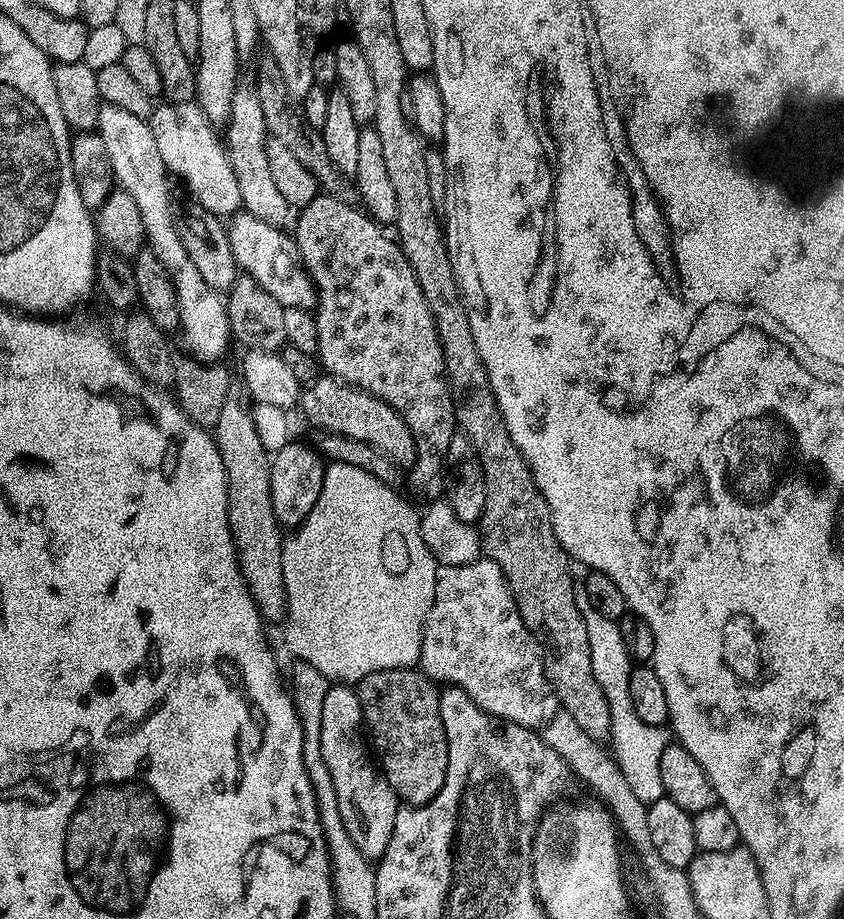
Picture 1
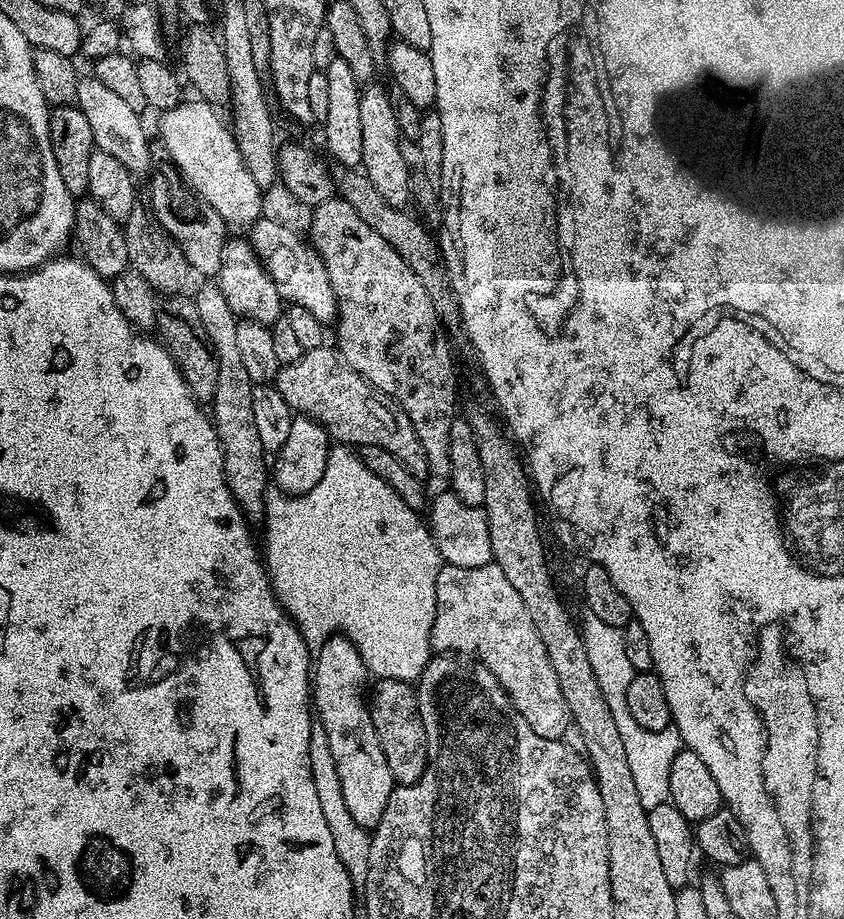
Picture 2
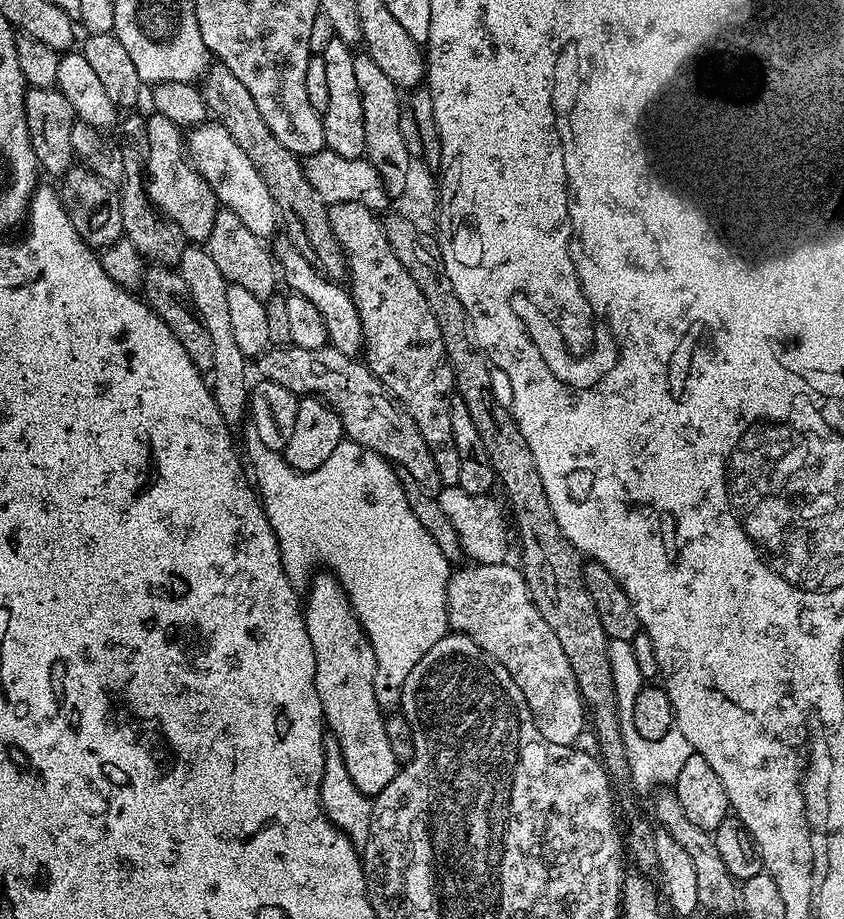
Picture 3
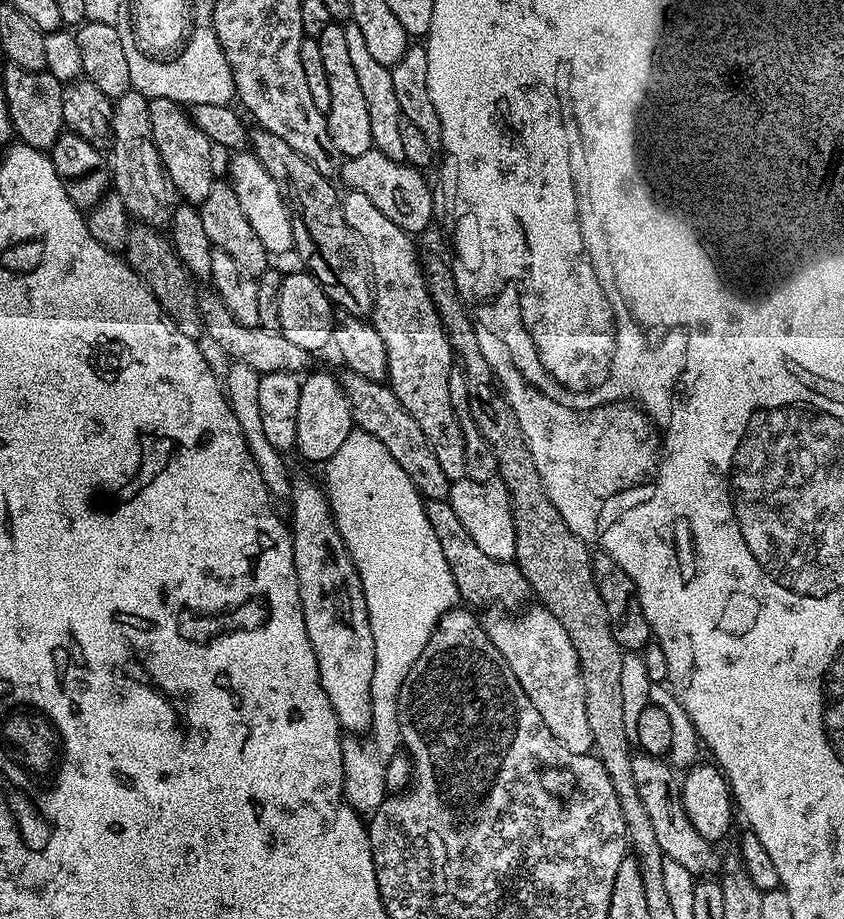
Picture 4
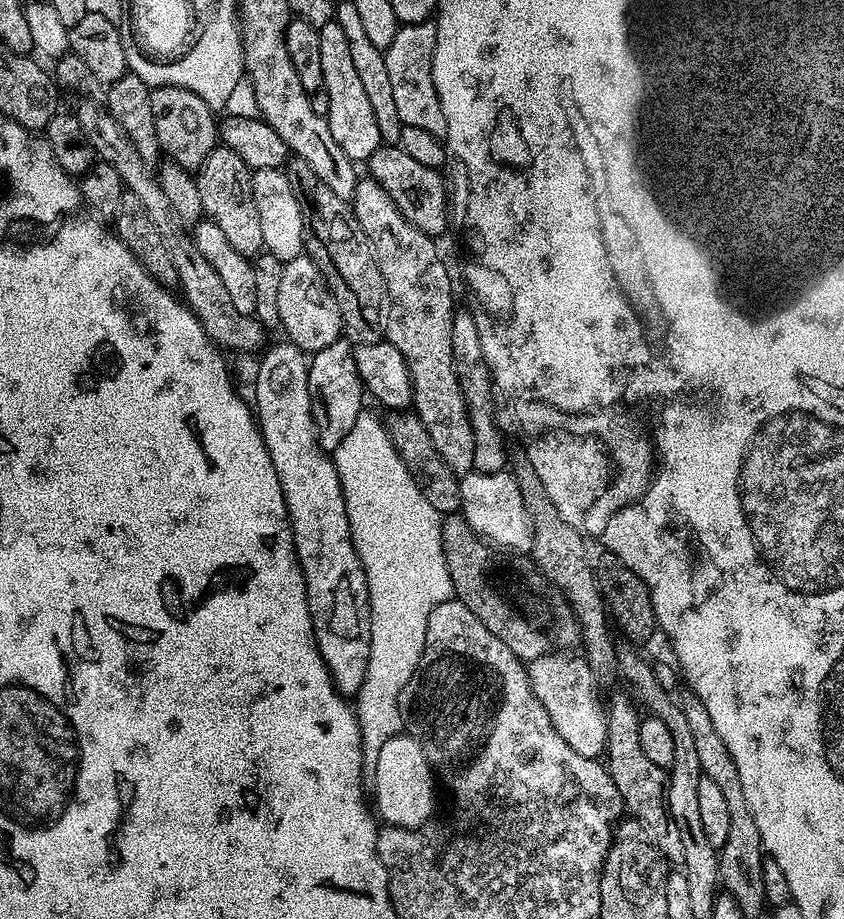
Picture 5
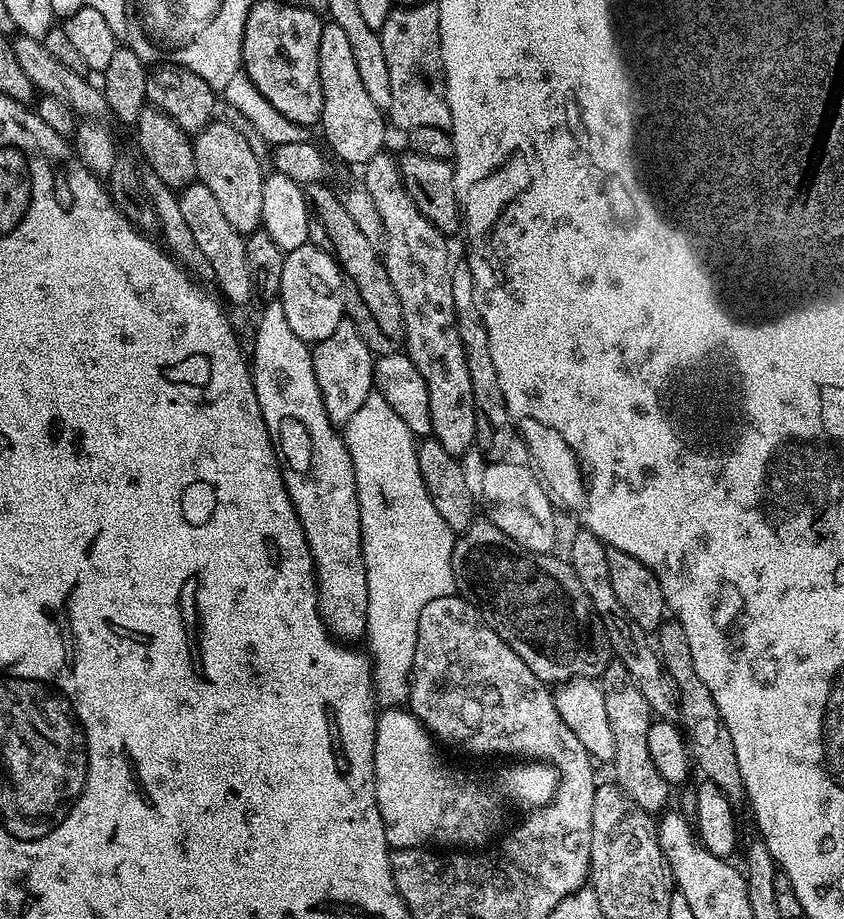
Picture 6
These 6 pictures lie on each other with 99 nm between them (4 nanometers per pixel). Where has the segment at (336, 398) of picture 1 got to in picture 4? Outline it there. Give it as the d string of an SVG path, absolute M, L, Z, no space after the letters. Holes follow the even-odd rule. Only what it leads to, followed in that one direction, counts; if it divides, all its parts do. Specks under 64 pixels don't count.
M204 294L200 296L200 313L204 323L204 336L207 339L212 339L229 356L227 358L229 361L241 364L242 366L250 366L250 370L261 374L266 372L300 374L309 367L307 364L308 360L310 360L310 353L302 350L302 346L294 346L294 342L290 342L290 338L286 338L279 331L271 332L259 326L254 328L242 326L230 314L230 310L226 310L220 295L211 295L206 296ZM345 371L342 376L344 393L352 407L352 419L355 427L366 434L374 434L386 450L390 450L390 458L406 470L410 482L420 491L425 500L447 500L449 480L442 466L438 466L438 458L434 458L434 450L430 450L430 442L426 442L426 434L422 434L418 422L410 418L410 414L398 402L387 383L370 378L362 378L358 374Z

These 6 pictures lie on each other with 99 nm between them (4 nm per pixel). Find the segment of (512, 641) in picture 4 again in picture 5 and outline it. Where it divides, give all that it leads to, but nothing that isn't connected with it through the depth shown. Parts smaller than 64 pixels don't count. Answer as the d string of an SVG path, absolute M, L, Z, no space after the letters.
M549 654L536 660L527 661L528 681L546 714L550 714L550 722L558 734L562 734L562 742L582 754L582 758L591 760L603 757L606 746L607 715L602 711L602 704L596 701L597 677L588 661L576 654Z

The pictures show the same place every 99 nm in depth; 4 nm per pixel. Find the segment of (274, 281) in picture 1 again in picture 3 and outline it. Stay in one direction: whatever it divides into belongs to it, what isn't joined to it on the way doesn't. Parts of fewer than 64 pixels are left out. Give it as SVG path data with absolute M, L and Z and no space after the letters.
M284 248L278 252L278 268L282 273L282 280L292 287L291 291L297 296L307 298L318 306L318 314L326 322L328 331L328 344L336 348L342 354L353 358L361 355L364 346L364 335L362 334L362 322L358 318L358 310L352 301L351 291L341 286L337 281L327 280L317 268L309 262L307 255L296 248Z

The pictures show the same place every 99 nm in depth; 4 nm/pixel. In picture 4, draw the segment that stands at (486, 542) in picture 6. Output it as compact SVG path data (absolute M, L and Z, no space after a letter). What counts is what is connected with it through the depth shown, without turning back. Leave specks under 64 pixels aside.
M425 500L424 509L426 510L426 518L430 522L430 530L434 534L434 538L438 538L438 546L442 546L442 555L446 557L446 566L450 566L450 574L454 574L454 586L458 586L458 594L460 600L465 605L472 604L500 604L496 606L505 609L513 609L512 606L518 604L523 605L524 599L529 599L530 589L526 578L520 572L520 568L516 563L510 560L495 560L490 558L490 554L485 554L483 550L474 542L474 538L470 538L470 534L466 534L466 526L462 526L462 522L458 522L458 514L454 514L452 505L447 500Z

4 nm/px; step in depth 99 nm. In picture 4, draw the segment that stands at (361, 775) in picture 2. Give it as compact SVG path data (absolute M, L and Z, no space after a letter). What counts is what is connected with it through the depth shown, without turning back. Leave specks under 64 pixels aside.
M308 484L305 488L293 487L290 492L290 501L292 500L292 520L290 516L290 531L292 533L292 553L294 554L294 570L298 578L298 594L302 602L302 614L306 618L306 634L310 634L310 646L314 646L314 658L318 662L318 674L322 682L322 690L326 690L326 698L330 698L330 706L334 706L334 714L338 718L341 729L348 732L364 732L373 727L372 718L372 683L374 682L374 634L370 630L370 618L366 610L366 598L360 585L360 575L342 542L342 534L334 522L332 513L328 510L328 497L323 487Z

